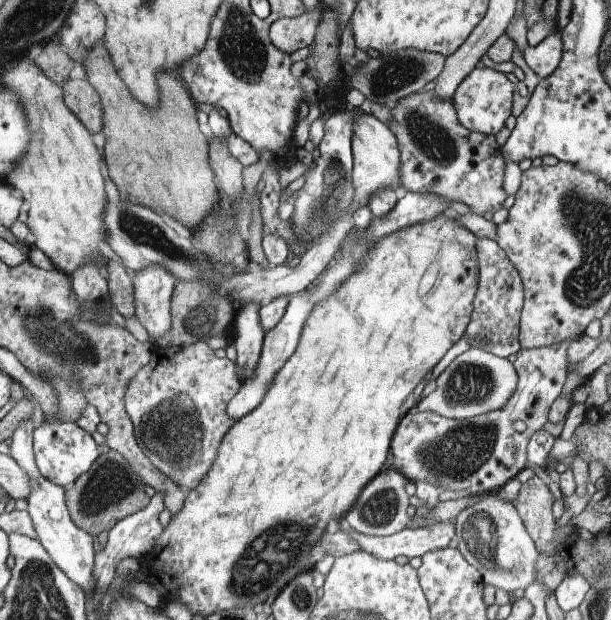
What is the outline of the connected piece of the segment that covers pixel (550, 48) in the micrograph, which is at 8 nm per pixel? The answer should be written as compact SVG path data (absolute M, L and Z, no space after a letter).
M556 30L550 34L537 48L524 49L522 58L528 67L534 72L537 80L546 79L552 75L563 58L562 30Z

